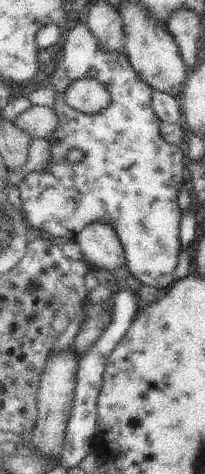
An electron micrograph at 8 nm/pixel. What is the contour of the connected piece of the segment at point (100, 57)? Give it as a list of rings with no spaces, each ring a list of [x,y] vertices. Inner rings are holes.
[[[83,22],[78,24],[73,28],[69,33],[67,33],[62,41],[61,46],[57,50],[58,63],[57,68],[53,73],[51,83],[58,88],[58,98],[57,103],[54,105],[54,108],[57,110],[57,113],[60,117],[59,129],[49,137],[49,142],[51,145],[52,155],[50,157],[50,162],[44,171],[34,171],[30,175],[26,176],[24,181],[19,185],[21,198],[23,201],[23,209],[26,211],[27,218],[29,219],[29,224],[33,225],[38,233],[43,235],[57,237],[57,239],[67,239],[75,240],[78,235],[91,224],[96,224],[97,222],[107,222],[112,226],[115,226],[115,229],[118,231],[119,237],[122,239],[122,242],[126,245],[126,250],[128,253],[128,267],[130,271],[142,281],[143,284],[147,286],[155,286],[166,291],[171,288],[177,281],[175,279],[175,269],[179,265],[179,259],[181,259],[181,252],[183,251],[183,240],[182,240],[182,223],[184,220],[183,211],[181,210],[181,203],[179,203],[179,195],[181,195],[181,189],[183,185],[185,186],[185,153],[178,145],[173,145],[170,141],[167,141],[166,137],[163,137],[162,129],[164,126],[164,121],[159,117],[159,114],[155,111],[153,105],[153,98],[155,93],[155,88],[148,81],[143,79],[142,73],[139,73],[139,70],[133,65],[131,58],[125,52],[118,51],[107,51],[103,45],[102,41],[95,35],[94,30],[91,29],[91,26],[88,22]],[[82,77],[96,77],[100,79],[103,83],[108,85],[108,89],[113,92],[114,102],[111,104],[109,109],[106,109],[103,113],[97,115],[89,115],[71,107],[66,100],[66,93],[69,89],[69,86],[78,79]],[[69,147],[77,148],[82,150],[85,153],[85,159],[81,163],[73,164],[69,161]]]

